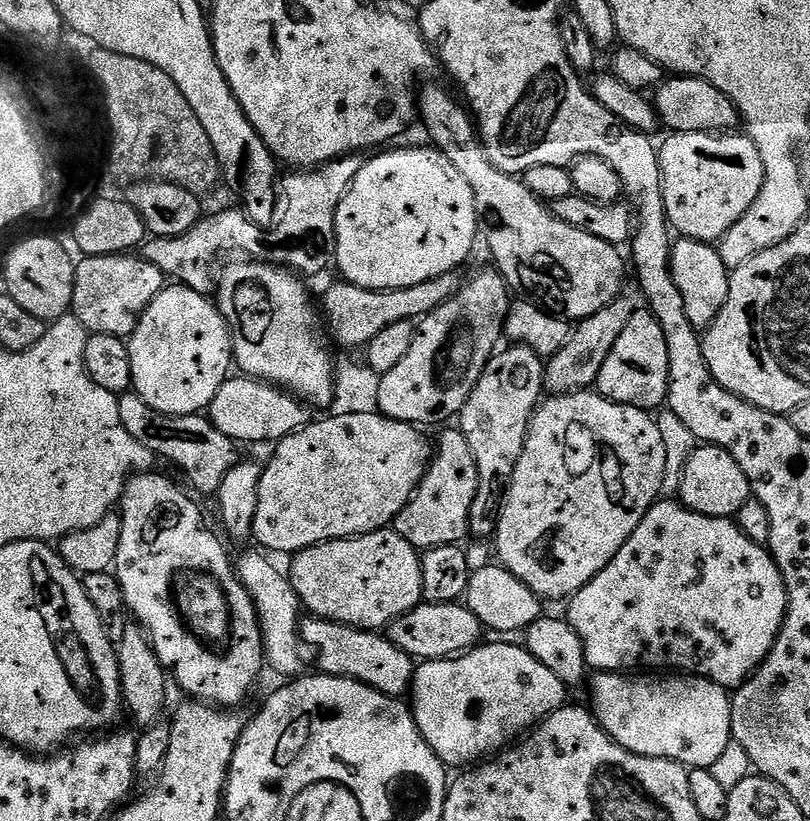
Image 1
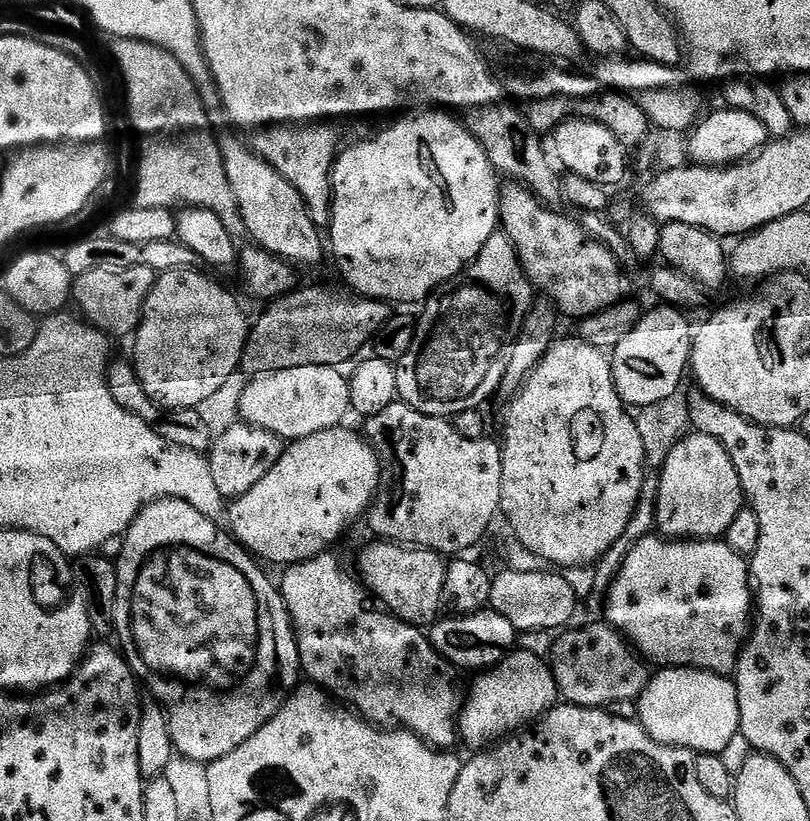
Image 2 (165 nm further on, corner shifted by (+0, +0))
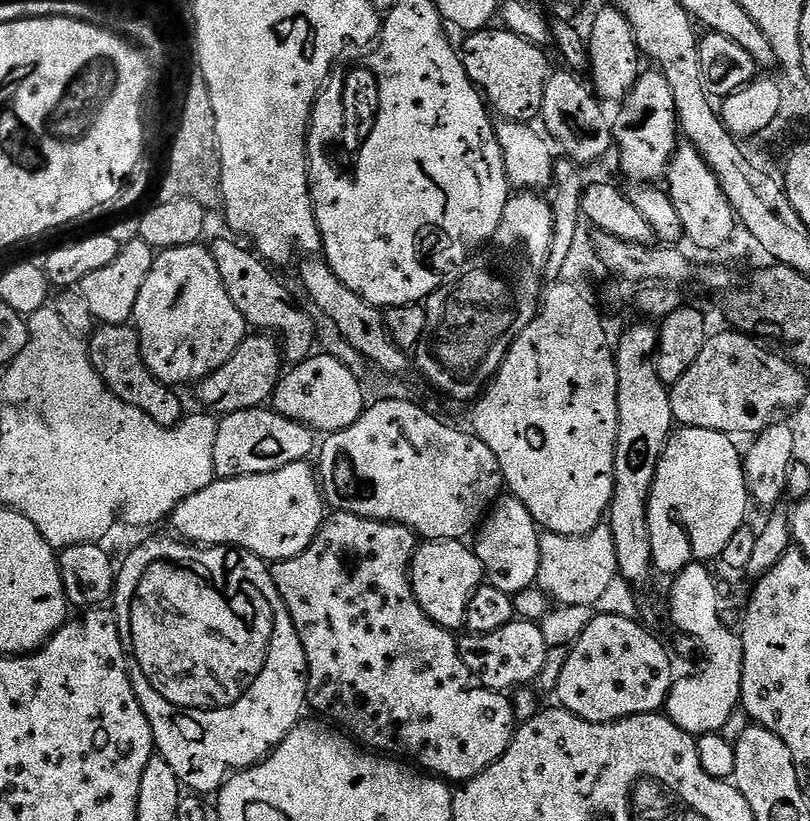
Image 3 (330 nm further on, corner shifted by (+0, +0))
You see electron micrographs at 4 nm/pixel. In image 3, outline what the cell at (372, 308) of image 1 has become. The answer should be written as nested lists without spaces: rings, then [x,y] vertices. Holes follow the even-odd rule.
[[[249,334],[234,354],[218,370],[195,385],[196,396],[212,414],[227,414],[258,408],[269,403],[282,375],[282,348],[271,335]],[[273,340],[273,341],[272,341]]]

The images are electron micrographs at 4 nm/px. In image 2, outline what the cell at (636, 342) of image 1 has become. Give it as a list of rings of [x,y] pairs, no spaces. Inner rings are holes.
[[[656,306],[641,315],[638,326],[618,342],[616,348],[611,349],[610,359],[612,361],[612,377],[618,394],[624,400],[625,405],[633,409],[641,410],[662,398],[669,398],[676,392],[681,391],[680,383],[684,380],[684,372],[689,371],[692,358],[692,338],[694,335],[694,324],[687,320],[685,313],[679,308],[671,306]]]

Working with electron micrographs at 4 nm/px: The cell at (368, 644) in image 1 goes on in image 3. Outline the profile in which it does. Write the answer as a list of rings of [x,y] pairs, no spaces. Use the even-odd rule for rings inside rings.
[[[333,511],[325,519],[324,525],[320,527],[318,534],[312,539],[305,552],[289,560],[273,563],[270,571],[274,586],[278,586],[278,594],[282,598],[282,602],[286,602],[286,610],[298,630],[298,638],[302,642],[306,654],[308,663],[307,707],[311,711],[313,708],[314,711],[321,712],[322,715],[329,716],[332,720],[337,720],[341,724],[341,726],[339,725],[341,729],[349,728],[349,730],[344,730],[351,733],[365,749],[375,750],[380,754],[391,754],[393,757],[403,758],[405,761],[413,760],[413,762],[408,762],[445,782],[473,780],[478,774],[482,774],[482,770],[486,770],[494,762],[498,762],[498,758],[502,758],[502,754],[506,754],[512,736],[518,727],[516,710],[513,701],[505,693],[495,692],[480,685],[479,680],[473,677],[472,672],[466,666],[466,662],[462,662],[457,637],[449,629],[438,626],[424,613],[422,606],[418,606],[418,602],[414,598],[412,578],[409,572],[412,566],[412,555],[416,553],[417,547],[416,533],[410,531],[406,526],[383,524],[381,520],[367,520],[349,512]]]

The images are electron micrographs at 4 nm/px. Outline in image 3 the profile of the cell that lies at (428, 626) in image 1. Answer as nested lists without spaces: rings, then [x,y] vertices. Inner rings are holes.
[[[521,618],[510,621],[502,630],[493,632],[468,632],[459,637],[462,662],[479,680],[480,685],[495,692],[507,693],[508,688],[518,690],[531,685],[539,676],[546,661],[548,647],[546,638],[542,638],[539,623]]]

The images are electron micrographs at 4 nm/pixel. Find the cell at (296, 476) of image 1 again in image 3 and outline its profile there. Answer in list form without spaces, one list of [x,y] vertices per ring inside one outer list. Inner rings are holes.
[[[299,460],[290,466],[282,466],[277,472],[250,474],[234,478],[219,478],[212,481],[206,490],[190,494],[172,511],[170,517],[171,531],[179,539],[197,546],[235,546],[252,552],[265,562],[289,560],[302,554],[318,534],[326,519],[326,505],[320,491],[320,481],[315,467],[311,463]]]

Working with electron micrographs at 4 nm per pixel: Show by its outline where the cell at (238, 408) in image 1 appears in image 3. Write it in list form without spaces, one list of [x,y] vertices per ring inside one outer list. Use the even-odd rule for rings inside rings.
[[[313,354],[289,368],[292,369],[289,372],[287,369],[281,375],[276,391],[270,397],[274,411],[311,428],[316,434],[341,432],[358,422],[366,407],[365,385],[358,377],[350,374],[341,362],[332,357]]]

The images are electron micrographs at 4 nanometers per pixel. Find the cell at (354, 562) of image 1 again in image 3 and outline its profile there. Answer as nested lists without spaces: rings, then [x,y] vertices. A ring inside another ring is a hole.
[[[430,540],[421,543],[412,555],[410,575],[414,598],[433,622],[449,630],[464,628],[466,606],[472,592],[486,580],[482,562],[466,545],[464,540]]]

